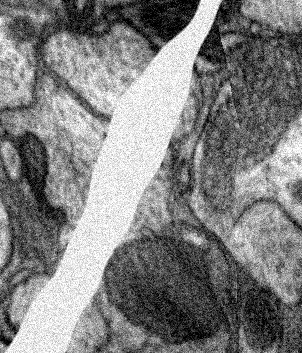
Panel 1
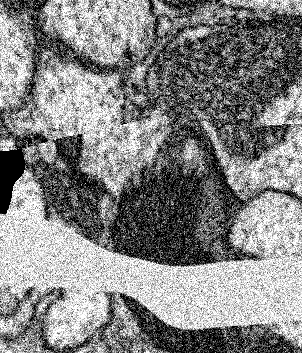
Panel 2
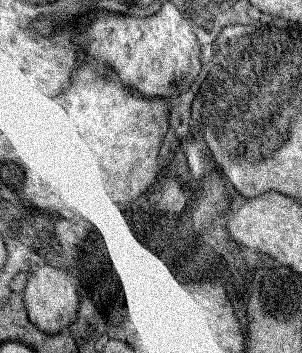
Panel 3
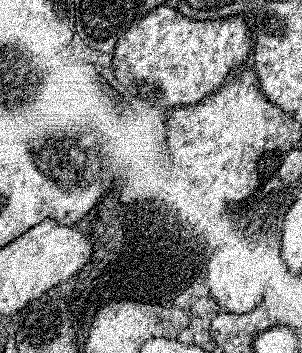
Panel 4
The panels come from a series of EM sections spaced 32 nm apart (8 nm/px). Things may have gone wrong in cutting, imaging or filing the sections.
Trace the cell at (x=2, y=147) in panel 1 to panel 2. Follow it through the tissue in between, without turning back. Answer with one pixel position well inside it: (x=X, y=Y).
(x=49, y=152)

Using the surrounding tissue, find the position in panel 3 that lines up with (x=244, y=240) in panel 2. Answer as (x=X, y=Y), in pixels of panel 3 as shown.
(x=247, y=233)

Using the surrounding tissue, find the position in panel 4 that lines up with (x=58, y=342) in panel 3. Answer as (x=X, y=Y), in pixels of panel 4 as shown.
(x=230, y=323)

